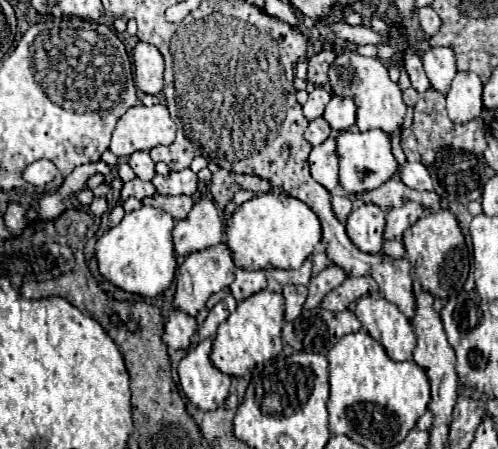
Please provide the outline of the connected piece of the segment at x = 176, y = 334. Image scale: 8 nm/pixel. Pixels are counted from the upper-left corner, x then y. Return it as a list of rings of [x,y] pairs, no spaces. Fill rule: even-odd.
[[[174,309],[164,325],[164,343],[172,349],[188,349],[194,333],[196,333],[196,319],[180,309]]]

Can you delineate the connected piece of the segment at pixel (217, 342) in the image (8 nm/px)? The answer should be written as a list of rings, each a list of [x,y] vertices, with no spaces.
[[[258,291],[244,301],[238,303],[236,311],[220,325],[218,335],[214,337],[214,347],[212,347],[212,363],[226,375],[242,377],[248,371],[256,367],[256,363],[266,361],[276,357],[282,351],[282,331],[284,323],[284,295],[274,293],[274,291]]]

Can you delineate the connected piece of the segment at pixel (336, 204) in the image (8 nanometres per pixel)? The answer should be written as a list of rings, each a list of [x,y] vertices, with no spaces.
[[[332,197],[332,209],[334,209],[340,223],[346,223],[346,219],[348,219],[348,215],[352,211],[352,205],[354,203],[348,197]]]

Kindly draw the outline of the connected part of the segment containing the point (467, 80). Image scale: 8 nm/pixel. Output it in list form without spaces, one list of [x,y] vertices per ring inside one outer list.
[[[456,73],[446,95],[446,109],[454,123],[466,123],[482,113],[482,81],[476,73]]]

